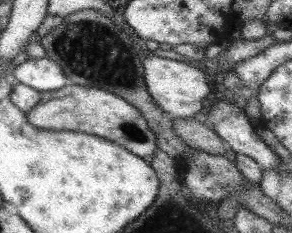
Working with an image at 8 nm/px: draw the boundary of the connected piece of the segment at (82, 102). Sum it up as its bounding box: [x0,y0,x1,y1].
[25,83,156,160]

